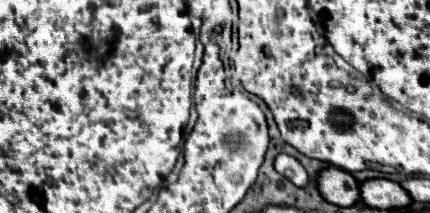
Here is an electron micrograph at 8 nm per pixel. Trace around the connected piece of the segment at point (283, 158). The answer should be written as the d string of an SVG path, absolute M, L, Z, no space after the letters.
M280 153L276 159L274 159L274 167L280 175L284 175L290 183L294 183L296 187L304 187L308 183L308 173L306 169L290 155L286 153Z

